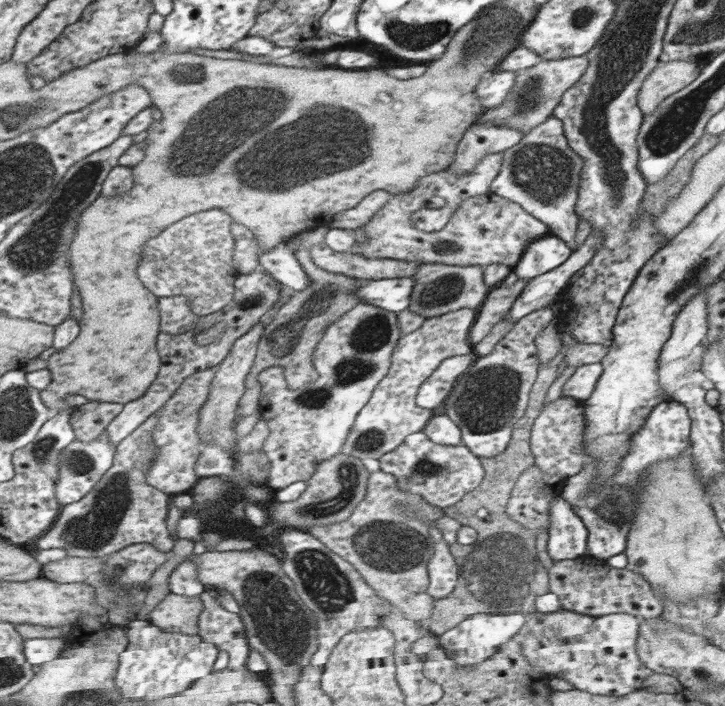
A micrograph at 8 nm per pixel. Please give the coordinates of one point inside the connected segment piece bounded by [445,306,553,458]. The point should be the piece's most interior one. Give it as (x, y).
(485, 404)

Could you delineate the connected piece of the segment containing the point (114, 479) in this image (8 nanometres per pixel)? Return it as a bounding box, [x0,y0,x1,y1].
[37,406,175,558]

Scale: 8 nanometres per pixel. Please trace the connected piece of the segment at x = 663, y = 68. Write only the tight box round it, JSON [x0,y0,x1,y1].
[639,62,701,118]

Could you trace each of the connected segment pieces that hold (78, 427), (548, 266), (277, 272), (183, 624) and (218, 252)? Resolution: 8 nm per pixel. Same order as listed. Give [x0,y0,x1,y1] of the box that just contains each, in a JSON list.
[[71,402,125,442],[511,234,571,284],[259,240,311,294],[149,594,203,638],[139,210,239,318]]

